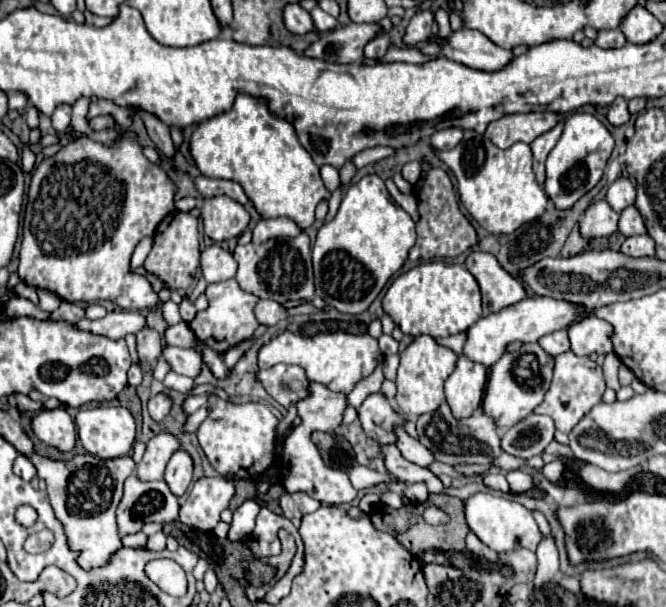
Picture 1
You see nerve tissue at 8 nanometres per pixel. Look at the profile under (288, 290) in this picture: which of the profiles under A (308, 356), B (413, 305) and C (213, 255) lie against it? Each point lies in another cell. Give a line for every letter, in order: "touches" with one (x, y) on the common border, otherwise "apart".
A: apart
B: apart
C: touches (237, 265)

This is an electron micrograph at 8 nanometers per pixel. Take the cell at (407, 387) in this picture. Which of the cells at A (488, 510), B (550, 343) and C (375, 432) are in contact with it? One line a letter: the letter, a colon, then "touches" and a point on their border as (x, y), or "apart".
A: apart
B: apart
C: touches (399, 410)

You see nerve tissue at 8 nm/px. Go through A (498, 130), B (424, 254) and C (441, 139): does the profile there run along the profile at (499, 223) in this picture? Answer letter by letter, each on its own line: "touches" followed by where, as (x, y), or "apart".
A: touches (507, 147)
B: touches (461, 207)
C: touches (455, 145)

